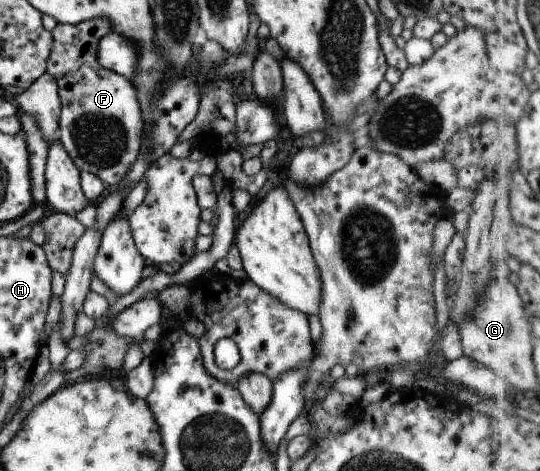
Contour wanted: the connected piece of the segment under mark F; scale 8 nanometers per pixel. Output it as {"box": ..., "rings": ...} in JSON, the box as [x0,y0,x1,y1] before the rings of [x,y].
{"box":[46,16,142,189],"rings":[[[104,16],[80,21],[78,24],[57,23],[51,30],[53,46],[46,64],[46,72],[56,81],[61,98],[58,128],[60,144],[80,170],[98,175],[106,189],[120,184],[126,178],[126,173],[132,168],[140,152],[142,135],[142,110],[138,104],[134,84],[125,76],[102,68],[96,56],[98,44],[109,32],[110,22]]]}

